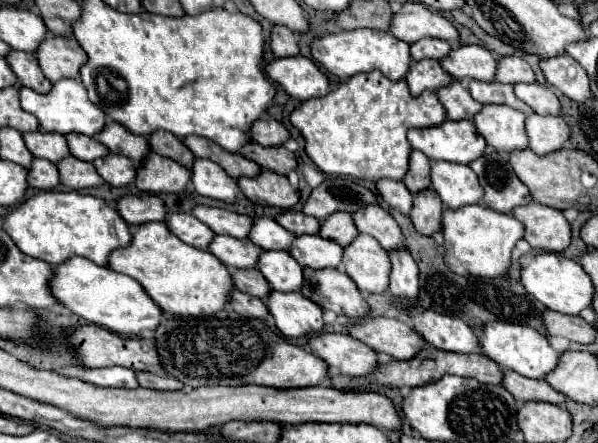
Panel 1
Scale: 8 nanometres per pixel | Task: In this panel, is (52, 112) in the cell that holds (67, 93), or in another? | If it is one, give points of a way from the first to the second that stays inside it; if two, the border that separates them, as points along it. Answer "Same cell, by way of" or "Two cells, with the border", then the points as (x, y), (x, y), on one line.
Same cell, by way of (60, 101)

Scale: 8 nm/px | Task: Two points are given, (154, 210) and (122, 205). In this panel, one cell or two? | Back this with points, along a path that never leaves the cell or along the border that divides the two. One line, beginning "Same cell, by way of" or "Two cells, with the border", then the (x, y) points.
Same cell, by way of (153, 212), (131, 216)

